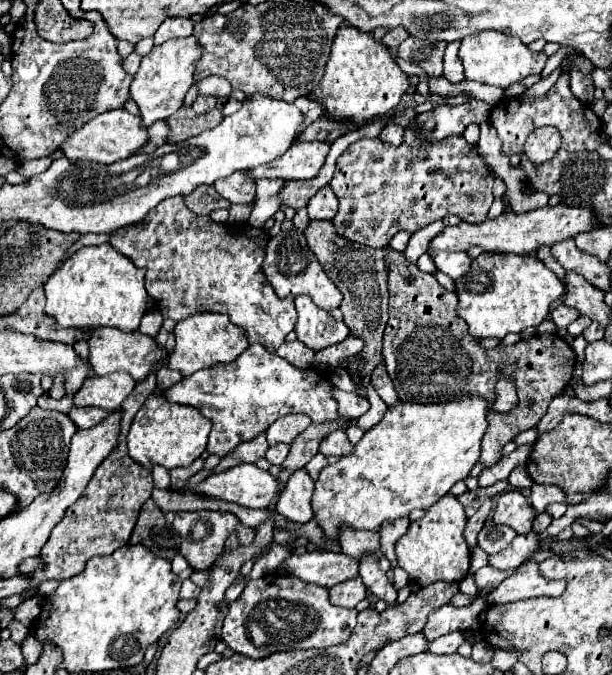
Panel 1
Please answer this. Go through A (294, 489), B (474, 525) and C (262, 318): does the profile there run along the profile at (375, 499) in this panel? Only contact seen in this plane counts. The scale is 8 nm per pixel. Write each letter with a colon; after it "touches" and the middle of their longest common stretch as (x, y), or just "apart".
A: touches (311, 499)
B: apart
C: apart

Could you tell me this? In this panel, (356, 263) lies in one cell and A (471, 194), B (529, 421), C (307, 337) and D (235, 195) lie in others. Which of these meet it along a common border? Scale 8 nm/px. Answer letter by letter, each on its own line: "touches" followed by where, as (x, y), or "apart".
A: touches (354, 241)
B: touches (387, 304)
C: touches (347, 326)
D: apart

